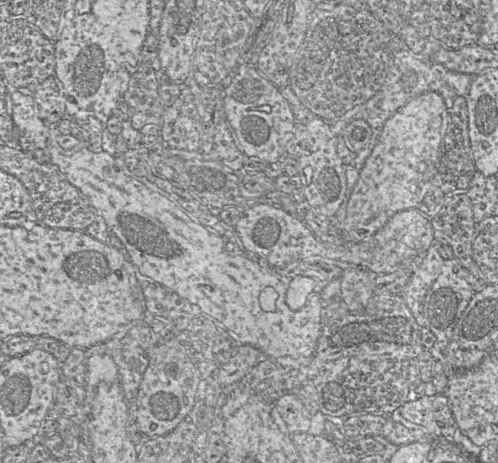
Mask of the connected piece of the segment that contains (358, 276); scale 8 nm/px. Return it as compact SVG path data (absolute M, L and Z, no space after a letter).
M350 265L340 277L339 298L349 311L360 312L369 303L374 292L374 275L368 270Z

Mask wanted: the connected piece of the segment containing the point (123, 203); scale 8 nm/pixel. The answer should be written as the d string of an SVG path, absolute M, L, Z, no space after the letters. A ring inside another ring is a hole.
M18 89L11 90L12 99L12 119L17 130L17 146L25 151L41 150L47 155L48 161L51 165L55 166L60 173L62 173L66 179L75 186L79 192L86 198L90 206L94 209L98 217L101 217L108 229L113 232L121 243L124 245L127 251L127 257L134 269L141 275L150 278L156 283L172 290L180 297L186 299L190 304L197 306L200 309L201 314L204 314L225 327L240 344L248 344L256 347L265 357L280 358L280 357L309 357L316 348L318 338L321 333L322 327L322 308L323 301L320 298L320 294L313 293L309 296L306 304L299 310L292 310L286 303L286 293L288 284L277 276L269 268L263 268L257 262L239 255L230 255L223 247L222 241L206 227L202 226L199 222L195 221L189 214L187 214L175 201L168 198L166 195L157 191L157 187L150 183L145 178L137 178L131 175L124 165L120 161L119 157L110 155L105 151L93 152L87 148L75 149L72 151L66 151L61 149L53 141L52 146L48 146L48 138L51 130L51 126L46 124L38 115L38 107L34 100L33 93L23 92Z

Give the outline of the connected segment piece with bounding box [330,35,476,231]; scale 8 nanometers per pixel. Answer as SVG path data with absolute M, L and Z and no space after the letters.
M392 35L392 50L396 52L393 65L390 67L390 71L388 72L381 89L365 103L353 107L342 117L330 122L331 131L336 136L341 135L344 128L350 122L357 119L365 120L372 130L372 136L367 145L357 153L357 156L349 165L345 165L347 184L345 198L336 214L330 218L333 226L337 227L341 231L343 229L343 222L348 207L348 198L350 198L351 192L359 178L360 171L363 168L365 161L372 153L383 131L386 121L413 98L426 92L436 92L440 94L444 99L447 108L449 108L456 97L466 97L468 95L473 76L476 76L448 70L440 64L433 63L415 55L410 51L405 42L396 35Z

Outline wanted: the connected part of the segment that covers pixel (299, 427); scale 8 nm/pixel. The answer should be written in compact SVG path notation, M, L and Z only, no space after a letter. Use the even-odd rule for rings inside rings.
M296 392L283 394L275 401L274 405L291 434L309 431L312 416L308 413Z

